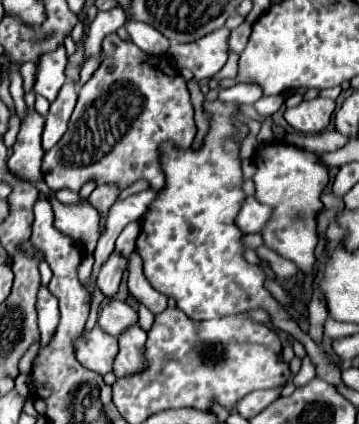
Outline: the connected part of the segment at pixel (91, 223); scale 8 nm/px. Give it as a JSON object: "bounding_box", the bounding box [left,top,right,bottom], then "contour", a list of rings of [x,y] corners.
{"bounding_box":[50,196,100,254],"contour":[[[55,196],[50,199],[54,210],[54,226],[72,238],[84,252],[92,254],[100,238],[100,212],[82,198],[78,204],[62,204]]]}

